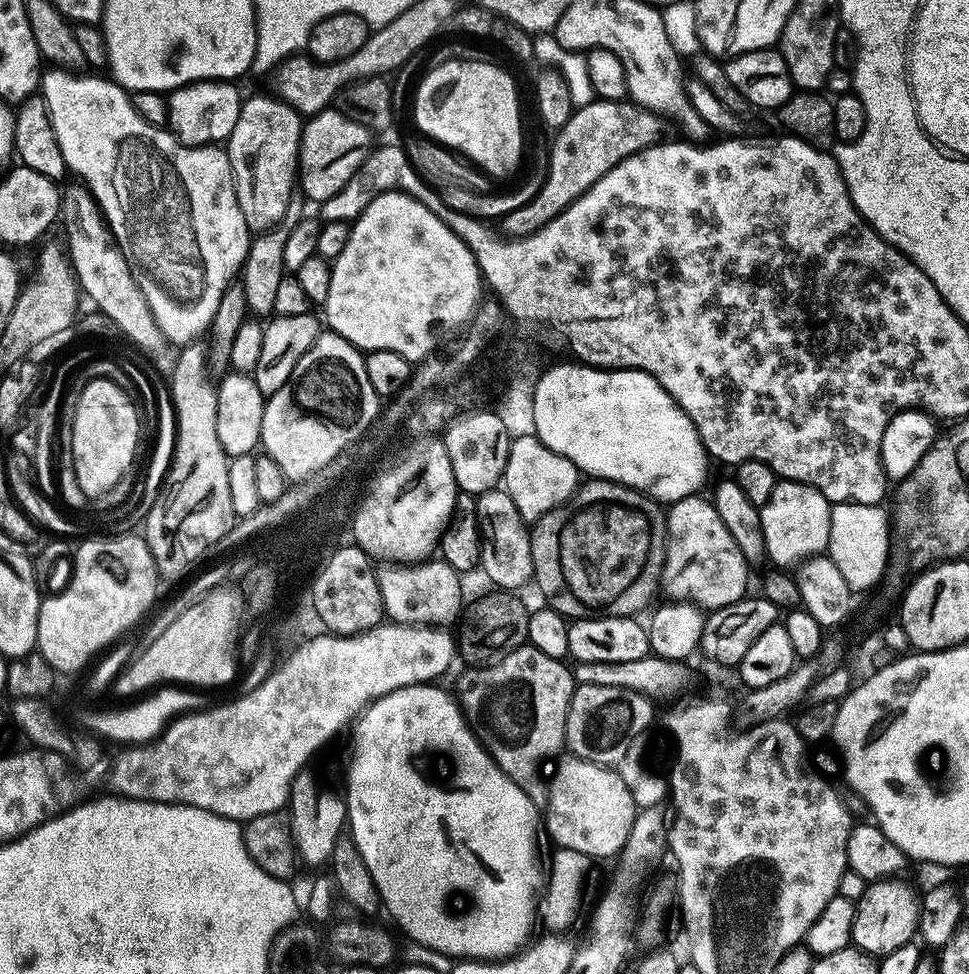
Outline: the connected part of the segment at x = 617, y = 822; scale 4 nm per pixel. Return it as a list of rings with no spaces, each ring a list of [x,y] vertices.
[[[571,754],[561,755],[555,764],[556,773],[547,781],[546,805],[546,832],[552,835],[553,845],[578,850],[578,854],[593,858],[619,857],[638,811],[626,782],[611,767],[579,760]]]

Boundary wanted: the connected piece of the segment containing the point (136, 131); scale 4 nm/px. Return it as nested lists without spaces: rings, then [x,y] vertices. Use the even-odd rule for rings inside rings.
[[[63,70],[48,71],[43,73],[38,92],[48,104],[50,122],[54,126],[54,134],[58,138],[58,146],[62,150],[65,169],[71,175],[72,172],[76,175],[73,177],[83,181],[88,191],[92,193],[92,197],[95,198],[96,205],[103,212],[104,219],[107,220],[109,228],[112,229],[112,237],[118,242],[122,254],[128,259],[128,265],[132,268],[136,284],[142,290],[142,294],[154,314],[156,324],[162,330],[165,338],[173,345],[178,344],[177,346],[187,346],[199,341],[199,336],[202,335],[201,337],[203,337],[212,327],[212,319],[214,314],[218,314],[218,302],[222,302],[222,294],[241,275],[250,243],[246,218],[242,218],[242,210],[238,206],[236,183],[232,177],[232,167],[228,161],[227,151],[220,146],[192,147],[184,145],[171,131],[155,128],[141,118],[138,110],[134,110],[131,95],[111,78],[103,80],[100,74],[88,76],[89,74],[76,75]]]

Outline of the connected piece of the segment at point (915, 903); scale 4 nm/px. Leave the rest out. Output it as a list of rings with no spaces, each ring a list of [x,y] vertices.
[[[889,878],[869,883],[864,897],[856,904],[856,917],[852,927],[852,944],[861,952],[879,958],[898,946],[913,943],[920,923],[921,897],[900,878]]]

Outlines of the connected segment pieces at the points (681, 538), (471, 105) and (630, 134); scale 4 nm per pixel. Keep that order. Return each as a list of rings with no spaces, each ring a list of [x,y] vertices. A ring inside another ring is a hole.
[[[700,494],[687,496],[667,509],[668,538],[658,584],[669,601],[715,610],[745,599],[750,565],[742,550],[738,550],[738,542],[734,542],[730,530],[726,530],[726,522],[718,516],[715,503],[702,497]]]
[[[448,60],[430,69],[416,88],[416,124],[428,140],[448,150],[455,150],[483,169],[489,177],[504,176],[520,164],[520,151],[524,148],[520,100],[516,97],[516,84],[511,74],[496,64],[487,64],[484,60]]]
[[[596,98],[591,104],[579,105],[569,121],[555,133],[556,141],[553,142],[552,153],[548,156],[548,181],[541,186],[540,193],[537,196],[535,193],[527,204],[499,217],[498,224],[501,228],[499,231],[508,238],[523,238],[532,232],[537,232],[542,226],[546,226],[559,212],[570,207],[583,192],[590,190],[590,186],[594,186],[594,182],[598,182],[598,178],[602,178],[611,168],[618,166],[618,162],[657,143],[661,139],[660,123],[662,120],[657,113],[652,112],[649,108],[642,108],[635,102],[629,102],[627,99],[602,100]]]

